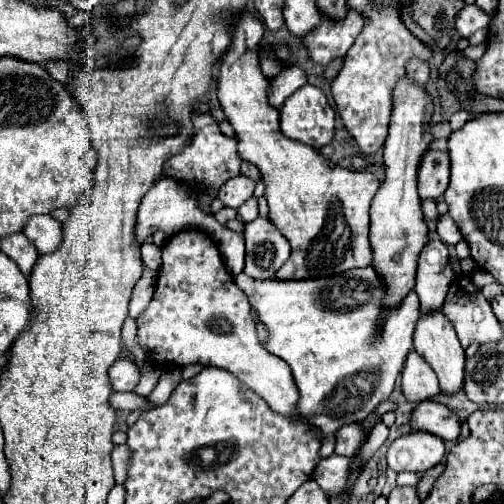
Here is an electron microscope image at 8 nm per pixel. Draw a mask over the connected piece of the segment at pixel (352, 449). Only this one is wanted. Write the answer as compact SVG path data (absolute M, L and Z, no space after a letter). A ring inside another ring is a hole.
M359 422L345 424L335 434L335 454L339 456L353 456L361 450L361 446L367 440L367 432Z

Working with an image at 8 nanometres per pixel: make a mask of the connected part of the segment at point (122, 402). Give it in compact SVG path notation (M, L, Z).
M113 392L111 396L111 406L117 410L125 410L125 412L135 412L135 410L153 410L155 406L149 404L149 400L145 396L139 396L135 392Z

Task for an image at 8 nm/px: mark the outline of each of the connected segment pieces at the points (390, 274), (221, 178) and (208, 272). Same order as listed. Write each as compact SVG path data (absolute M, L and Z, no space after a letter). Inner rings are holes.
M405 78L399 80L393 94L395 98L393 98L391 126L383 148L387 176L371 204L373 264L387 284L387 296L383 300L385 306L399 304L399 300L415 286L415 256L419 256L419 248L427 242L427 226L421 212L421 198L417 194L415 170L431 142L429 134L431 100L425 88L419 88Z
M193 116L193 126L195 128L193 128L193 136L191 136L189 144L185 144L183 152L175 154L169 160L163 174L165 176L171 174L177 180L189 182L193 188L199 188L201 184L211 184L211 186L219 188L225 180L239 176L241 156L237 152L237 140L221 134L219 124L215 122L213 116Z
M201 230L179 232L163 246L163 266L153 300L137 320L139 342L147 350L147 358L163 366L203 364L229 370L263 398L273 412L295 422L303 420L297 408L299 390L291 368L259 344L249 310L249 300L229 278L215 242Z

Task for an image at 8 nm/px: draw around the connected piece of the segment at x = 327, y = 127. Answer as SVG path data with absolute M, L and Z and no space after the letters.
M301 86L291 94L279 110L283 136L309 144L313 148L327 146L333 140L335 112L327 102L327 96L311 86Z

